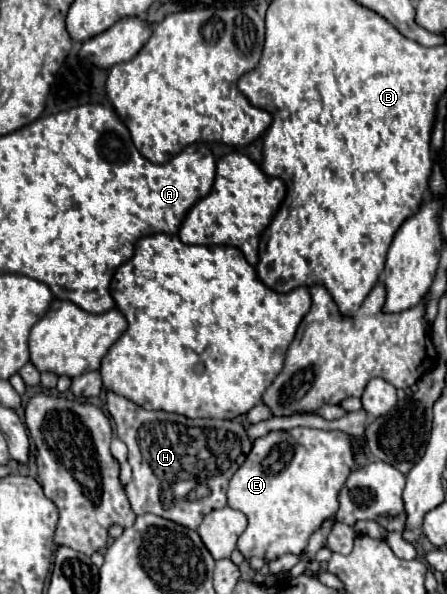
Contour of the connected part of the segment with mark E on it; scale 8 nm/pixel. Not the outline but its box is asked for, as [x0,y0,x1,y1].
[228,428,354,560]

